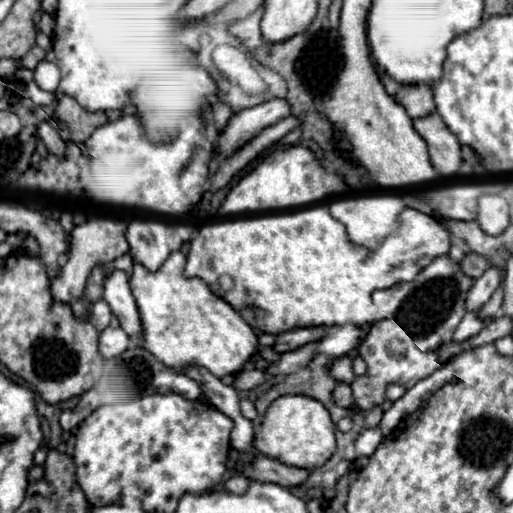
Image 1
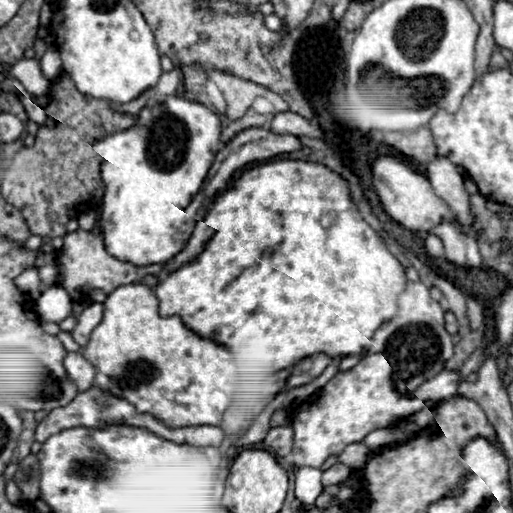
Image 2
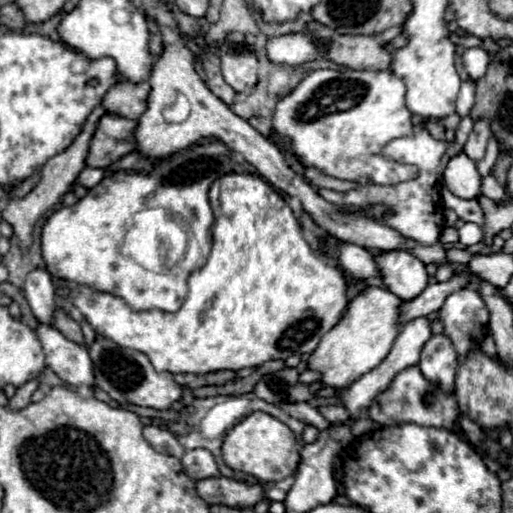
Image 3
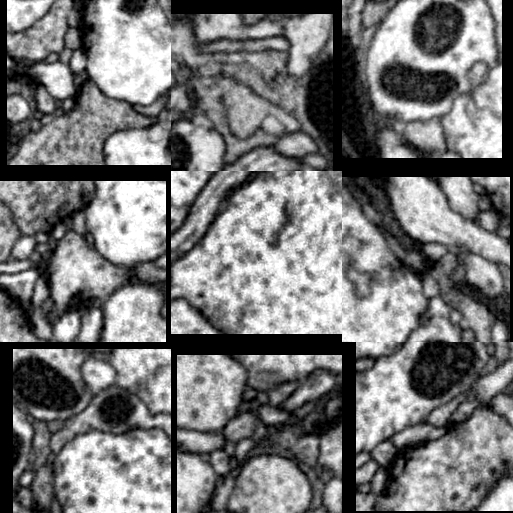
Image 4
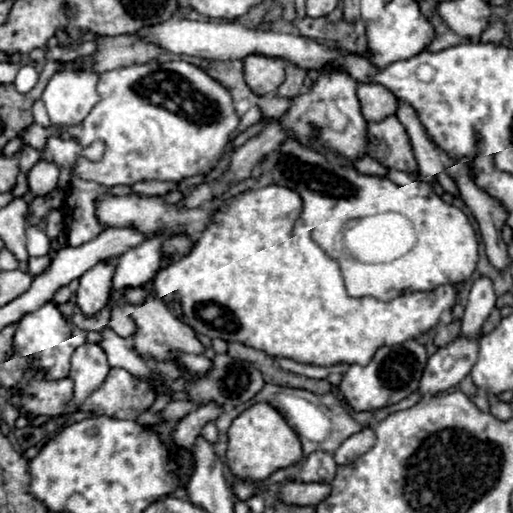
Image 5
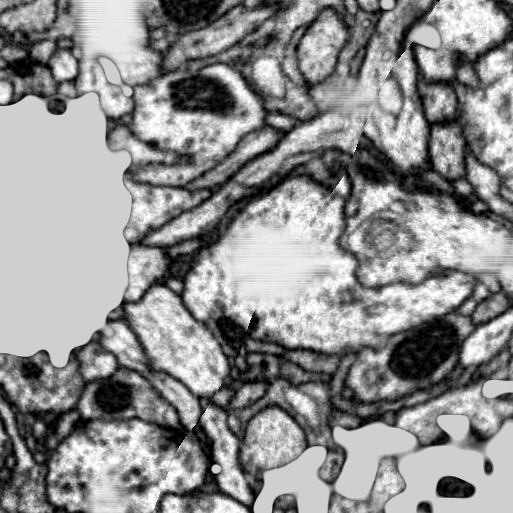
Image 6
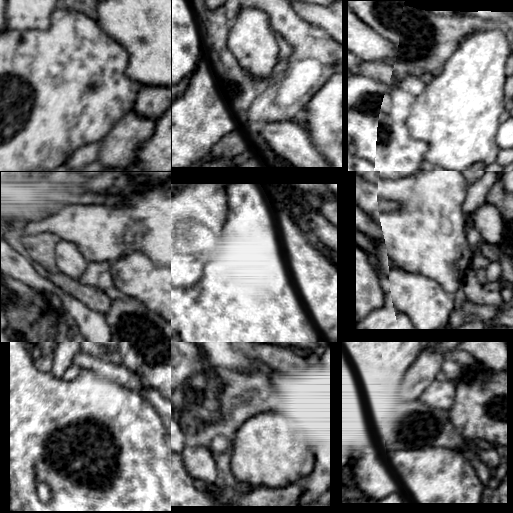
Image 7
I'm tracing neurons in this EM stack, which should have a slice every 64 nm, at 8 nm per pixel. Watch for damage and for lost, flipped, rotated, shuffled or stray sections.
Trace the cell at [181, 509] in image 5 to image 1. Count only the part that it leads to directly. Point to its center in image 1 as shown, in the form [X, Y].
[271, 512]

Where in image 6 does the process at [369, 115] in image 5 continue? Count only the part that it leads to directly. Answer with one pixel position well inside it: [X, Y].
[440, 102]

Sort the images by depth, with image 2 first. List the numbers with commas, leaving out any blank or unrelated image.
2, 4, 1, 7, 6, 3, 5

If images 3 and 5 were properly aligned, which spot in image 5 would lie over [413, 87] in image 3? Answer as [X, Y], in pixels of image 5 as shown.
[86, 93]

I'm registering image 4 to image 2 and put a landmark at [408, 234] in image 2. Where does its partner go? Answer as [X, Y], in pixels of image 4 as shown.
[426, 250]

